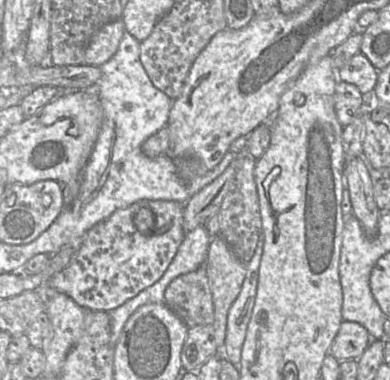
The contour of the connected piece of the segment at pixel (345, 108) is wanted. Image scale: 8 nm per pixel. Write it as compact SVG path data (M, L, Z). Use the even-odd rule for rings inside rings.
M338 81L334 92L334 107L338 121L348 126L362 114L363 94L348 82Z

